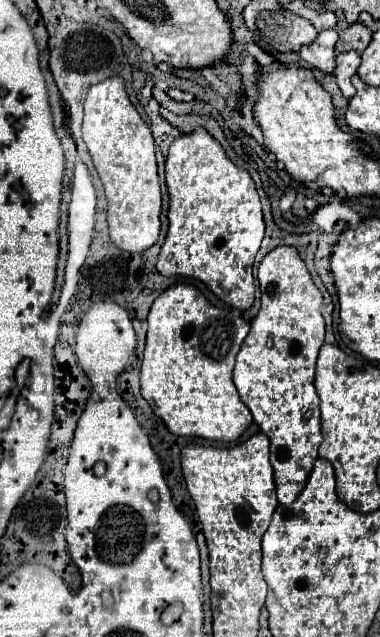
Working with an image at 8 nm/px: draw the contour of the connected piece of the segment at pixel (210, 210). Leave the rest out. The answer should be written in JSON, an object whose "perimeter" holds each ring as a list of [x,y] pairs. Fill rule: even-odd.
{"perimeter":[[[205,129],[181,135],[171,143],[165,173],[169,191],[169,231],[159,253],[157,271],[165,277],[195,277],[203,281],[223,303],[243,311],[249,309],[255,299],[255,279],[251,267],[265,235],[261,201],[251,175],[245,169],[235,167],[227,159],[221,145],[209,133],[205,133]]]}

